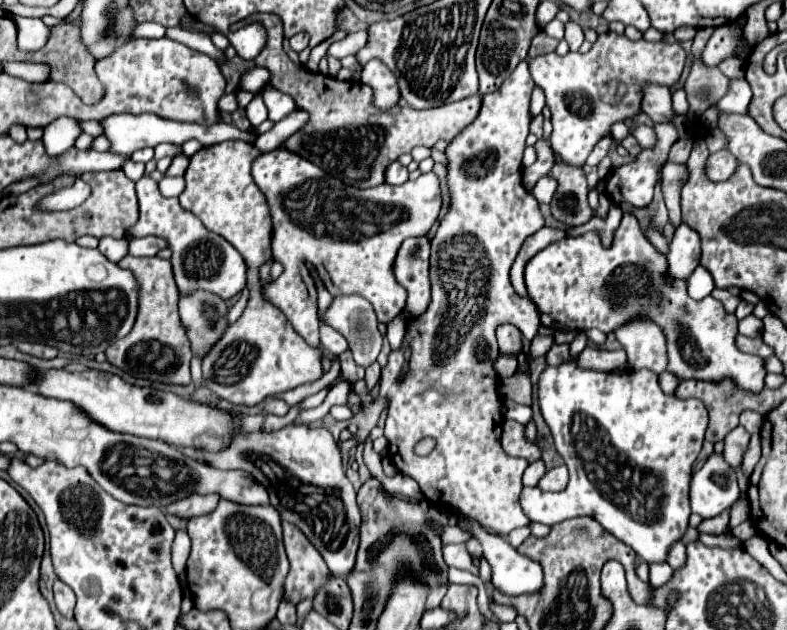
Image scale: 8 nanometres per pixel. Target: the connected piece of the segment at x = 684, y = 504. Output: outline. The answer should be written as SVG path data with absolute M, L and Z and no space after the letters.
M577 333L573 343L571 343L571 355L573 359L564 363L559 367L548 366L539 378L539 407L541 413L551 429L551 435L555 439L555 447L559 451L559 455L565 459L565 465L569 467L569 485L565 491L561 493L543 493L539 487L523 487L521 491L521 507L525 511L525 515L531 521L543 523L543 525L555 525L561 523L565 519L571 517L579 517L579 515L591 515L595 517L609 533L613 533L617 539L625 541L629 547L633 547L637 551L639 557L643 557L647 563L667 563L667 555L669 549L683 539L683 535L687 533L689 527L689 515L691 515L691 505L689 505L689 485L691 485L691 477L693 477L693 463L701 451L703 445L703 435L707 429L707 409L699 399L679 399L675 395L665 395L659 389L657 383L657 375L653 371L631 371L627 375L609 375L609 373L599 373L599 371L581 369L576 365L575 359L585 349L587 345L587 335L585 333Z

